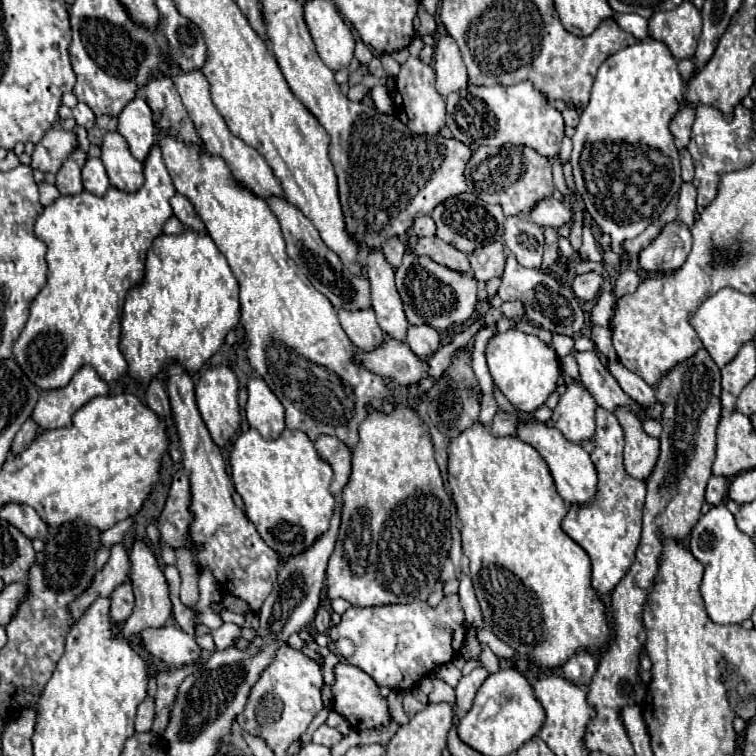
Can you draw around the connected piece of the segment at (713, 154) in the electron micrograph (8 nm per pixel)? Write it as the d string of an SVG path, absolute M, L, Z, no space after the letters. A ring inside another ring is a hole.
M697 105L695 113L697 113L697 117L695 117L695 123L693 123L693 135L691 135L691 143L689 143L687 149L689 149L689 153L693 157L693 163L695 163L693 185L697 189L697 205L707 207L717 197L721 177L729 171L737 171L737 169L743 167L741 161L739 161L739 153L749 143L751 115L743 105L735 107L733 121L729 121L729 123L713 107Z

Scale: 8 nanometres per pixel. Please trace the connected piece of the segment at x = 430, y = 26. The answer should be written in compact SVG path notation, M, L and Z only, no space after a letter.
M419 5L419 19L421 19L421 25L419 25L419 29L417 29L419 37L423 37L423 35L435 35L435 31L437 31L435 19L433 19L421 5Z

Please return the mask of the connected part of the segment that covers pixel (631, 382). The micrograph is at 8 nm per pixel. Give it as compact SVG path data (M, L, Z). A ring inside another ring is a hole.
M607 361L607 367L609 367L611 375L617 379L617 383L621 385L621 389L627 395L631 395L631 399L635 399L639 403L639 407L653 407L657 403L653 387L649 387L639 375L625 369L619 361Z

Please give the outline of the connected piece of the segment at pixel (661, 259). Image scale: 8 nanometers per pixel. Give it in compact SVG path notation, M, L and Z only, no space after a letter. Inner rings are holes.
M669 223L659 237L639 253L639 269L645 273L669 273L679 269L691 251L691 233L687 227Z

